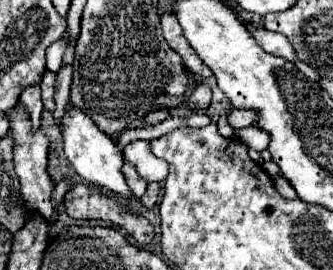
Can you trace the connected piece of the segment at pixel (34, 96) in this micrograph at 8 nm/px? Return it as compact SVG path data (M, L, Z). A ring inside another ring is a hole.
M39 86L25 88L21 92L21 96L19 96L19 106L23 106L29 112L29 118L33 120L33 130L39 130L39 126L41 126L41 110L43 110Z

